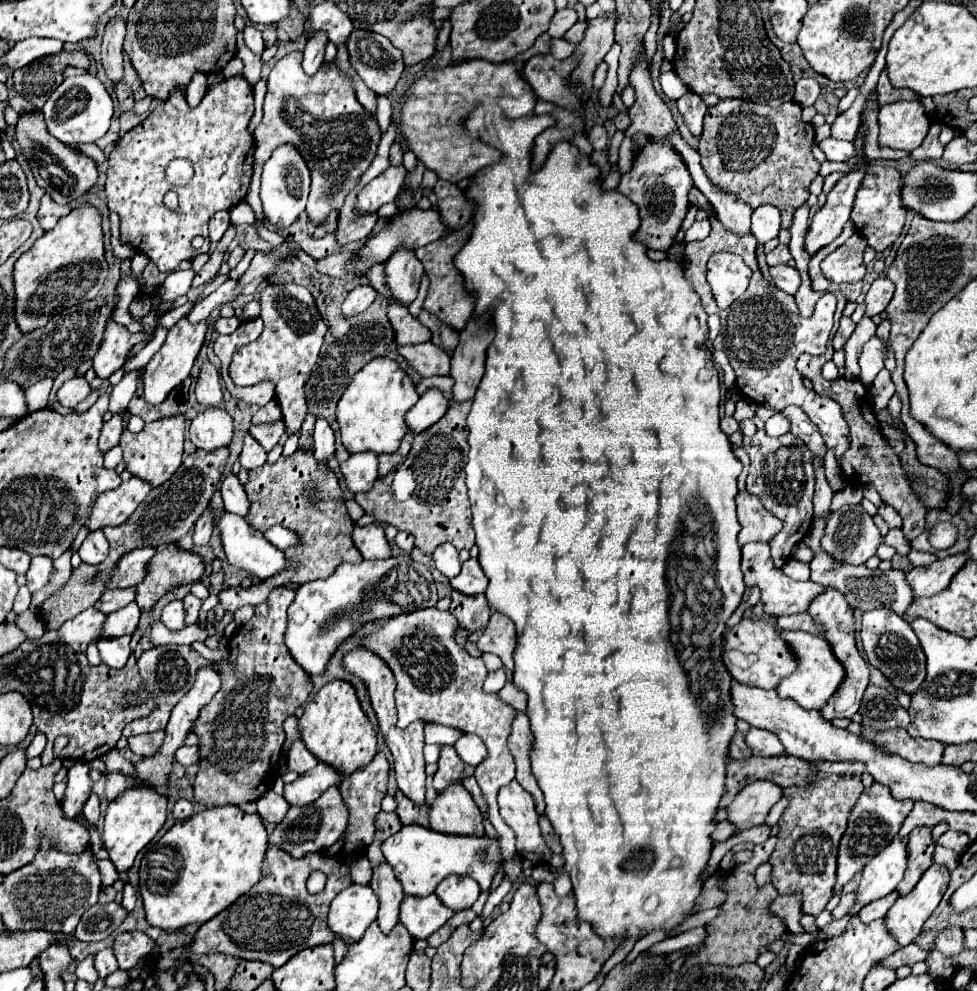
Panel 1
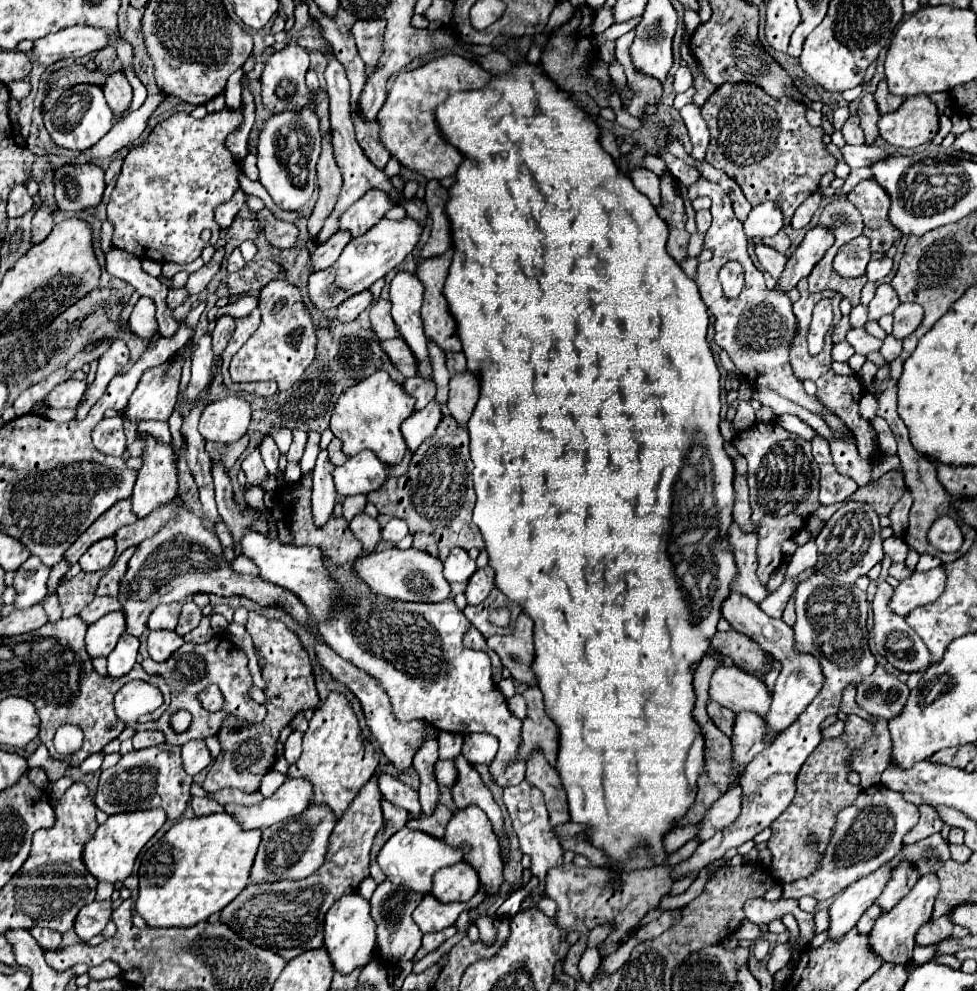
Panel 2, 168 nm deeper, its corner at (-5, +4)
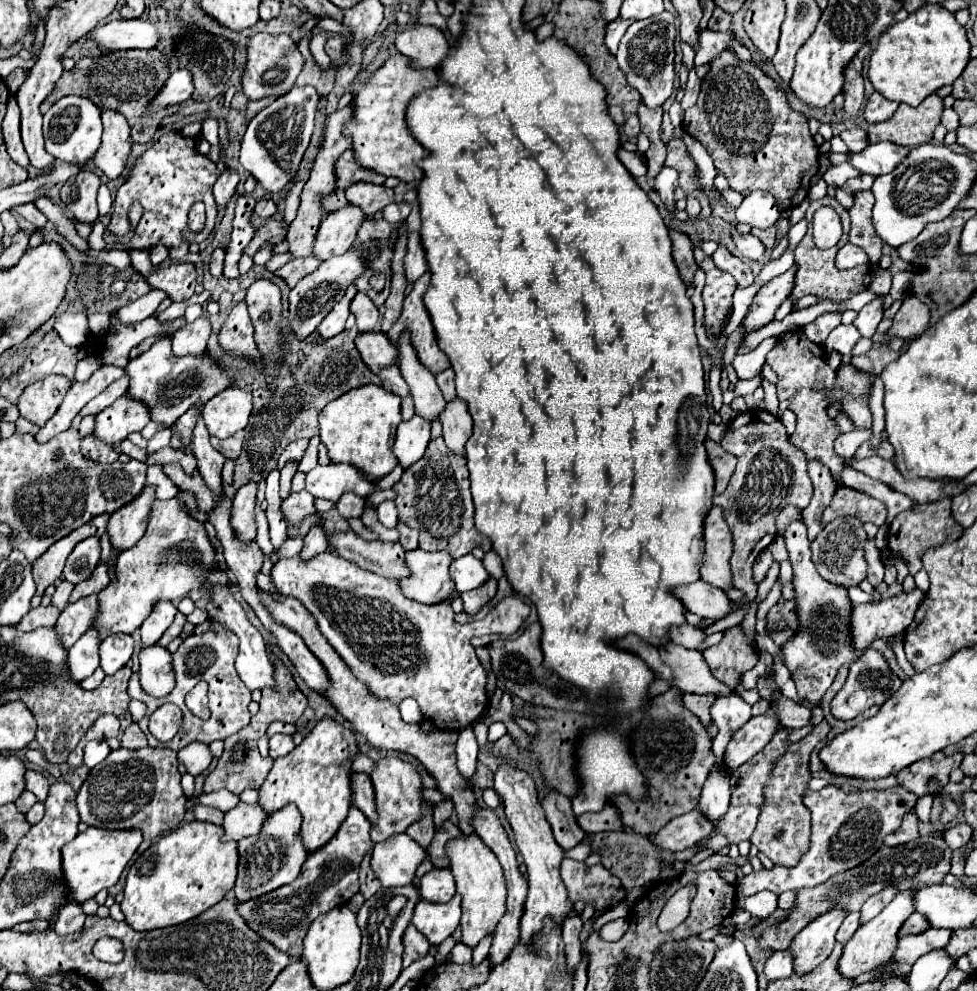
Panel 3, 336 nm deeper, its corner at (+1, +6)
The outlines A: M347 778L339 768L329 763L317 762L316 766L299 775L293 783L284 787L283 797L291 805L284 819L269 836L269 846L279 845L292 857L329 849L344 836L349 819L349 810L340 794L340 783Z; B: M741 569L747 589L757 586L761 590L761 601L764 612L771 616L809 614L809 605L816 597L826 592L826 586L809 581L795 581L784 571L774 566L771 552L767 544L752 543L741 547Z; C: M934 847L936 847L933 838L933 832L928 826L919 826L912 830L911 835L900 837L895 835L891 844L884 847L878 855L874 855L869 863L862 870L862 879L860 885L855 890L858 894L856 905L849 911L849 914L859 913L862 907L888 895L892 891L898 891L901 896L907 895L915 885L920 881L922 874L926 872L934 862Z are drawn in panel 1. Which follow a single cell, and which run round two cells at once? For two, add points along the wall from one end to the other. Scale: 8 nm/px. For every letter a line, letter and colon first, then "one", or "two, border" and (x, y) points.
A: two, border (338, 786), (329, 786), (311, 802), (303, 805), (293, 804), (291, 806)
B: one
C: two, border (907, 837), (907, 864), (903, 876), (895, 889)

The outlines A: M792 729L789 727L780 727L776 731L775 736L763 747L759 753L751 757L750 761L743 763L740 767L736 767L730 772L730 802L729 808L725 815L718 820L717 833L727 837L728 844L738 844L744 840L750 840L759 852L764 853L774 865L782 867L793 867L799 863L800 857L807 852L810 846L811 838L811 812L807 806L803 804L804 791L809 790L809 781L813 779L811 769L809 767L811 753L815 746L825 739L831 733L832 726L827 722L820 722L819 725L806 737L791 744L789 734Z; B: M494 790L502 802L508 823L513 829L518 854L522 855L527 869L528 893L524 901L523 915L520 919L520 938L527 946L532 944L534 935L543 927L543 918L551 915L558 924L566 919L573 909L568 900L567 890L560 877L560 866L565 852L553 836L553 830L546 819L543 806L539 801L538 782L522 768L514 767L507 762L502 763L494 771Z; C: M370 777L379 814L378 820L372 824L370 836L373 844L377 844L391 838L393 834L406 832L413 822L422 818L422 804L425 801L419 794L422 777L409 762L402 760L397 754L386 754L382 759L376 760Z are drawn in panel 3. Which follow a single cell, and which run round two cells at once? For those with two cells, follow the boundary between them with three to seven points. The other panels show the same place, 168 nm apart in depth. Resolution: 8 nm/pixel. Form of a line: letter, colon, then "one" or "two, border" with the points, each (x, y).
A: two, border (792, 744), (774, 765), (771, 770), (770, 780), (763, 788), (763, 804), (750, 839)
B: one
C: one

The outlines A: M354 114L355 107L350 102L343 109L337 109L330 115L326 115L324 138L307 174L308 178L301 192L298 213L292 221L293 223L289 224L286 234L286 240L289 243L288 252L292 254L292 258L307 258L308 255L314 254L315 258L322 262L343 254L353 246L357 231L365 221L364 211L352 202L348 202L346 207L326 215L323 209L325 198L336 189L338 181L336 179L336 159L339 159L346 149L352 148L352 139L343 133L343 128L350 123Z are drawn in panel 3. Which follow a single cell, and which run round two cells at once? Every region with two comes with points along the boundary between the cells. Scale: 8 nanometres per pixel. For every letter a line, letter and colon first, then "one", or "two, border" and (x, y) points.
A: two, border (325, 215), (315, 232), (314, 244), (311, 248), (312, 253)

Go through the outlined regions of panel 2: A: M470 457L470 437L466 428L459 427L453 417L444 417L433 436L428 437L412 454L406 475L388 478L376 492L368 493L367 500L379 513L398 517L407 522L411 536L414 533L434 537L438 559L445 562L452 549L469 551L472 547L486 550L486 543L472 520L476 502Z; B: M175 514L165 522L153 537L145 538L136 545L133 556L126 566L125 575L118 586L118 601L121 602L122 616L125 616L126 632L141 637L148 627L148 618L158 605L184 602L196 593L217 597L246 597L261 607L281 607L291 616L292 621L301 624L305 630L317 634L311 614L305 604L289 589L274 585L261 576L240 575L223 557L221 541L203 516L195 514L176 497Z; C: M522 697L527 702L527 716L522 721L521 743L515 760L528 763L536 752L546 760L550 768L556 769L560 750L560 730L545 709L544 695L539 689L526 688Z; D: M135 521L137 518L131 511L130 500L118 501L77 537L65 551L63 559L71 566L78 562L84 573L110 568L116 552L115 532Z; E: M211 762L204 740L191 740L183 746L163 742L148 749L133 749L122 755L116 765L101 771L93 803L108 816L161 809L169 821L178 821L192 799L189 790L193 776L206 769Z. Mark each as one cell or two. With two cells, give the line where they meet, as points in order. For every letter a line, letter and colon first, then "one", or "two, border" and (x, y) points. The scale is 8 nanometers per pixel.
A: one
B: one
C: one
D: two, border (112, 538), (106, 537), (97, 540), (78, 561)
E: two, border (182, 746), (181, 761), (183, 768), (192, 776)

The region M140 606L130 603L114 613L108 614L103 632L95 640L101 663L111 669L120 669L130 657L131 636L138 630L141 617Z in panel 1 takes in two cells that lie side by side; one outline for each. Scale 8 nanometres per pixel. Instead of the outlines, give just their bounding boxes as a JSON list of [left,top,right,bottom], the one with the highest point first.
[[99,602,141,638],[96,636,131,669]]

